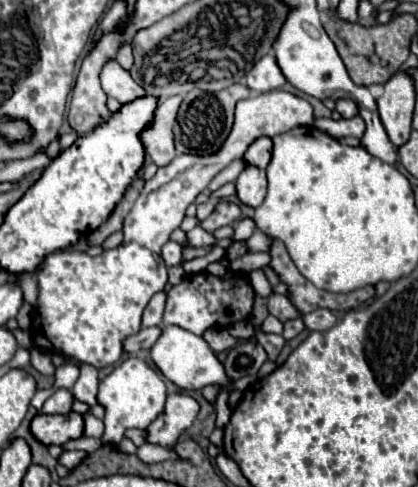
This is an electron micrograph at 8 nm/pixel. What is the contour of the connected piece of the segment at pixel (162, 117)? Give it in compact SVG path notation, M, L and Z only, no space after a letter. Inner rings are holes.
M172 96L172 98L166 98L164 102L160 102L154 124L148 130L144 130L144 134L140 136L146 152L150 154L152 162L158 168L170 164L172 158L176 156L174 140L172 140L172 124L176 120L178 106L180 106L178 96Z

